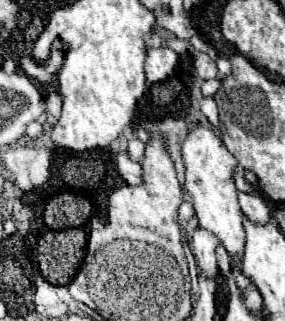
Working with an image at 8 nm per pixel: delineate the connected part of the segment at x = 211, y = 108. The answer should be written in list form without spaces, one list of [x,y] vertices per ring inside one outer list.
[[[202,97],[200,100],[200,110],[202,113],[209,119],[208,117],[215,117],[210,118],[211,124],[217,128],[218,123],[218,107],[213,97]]]

